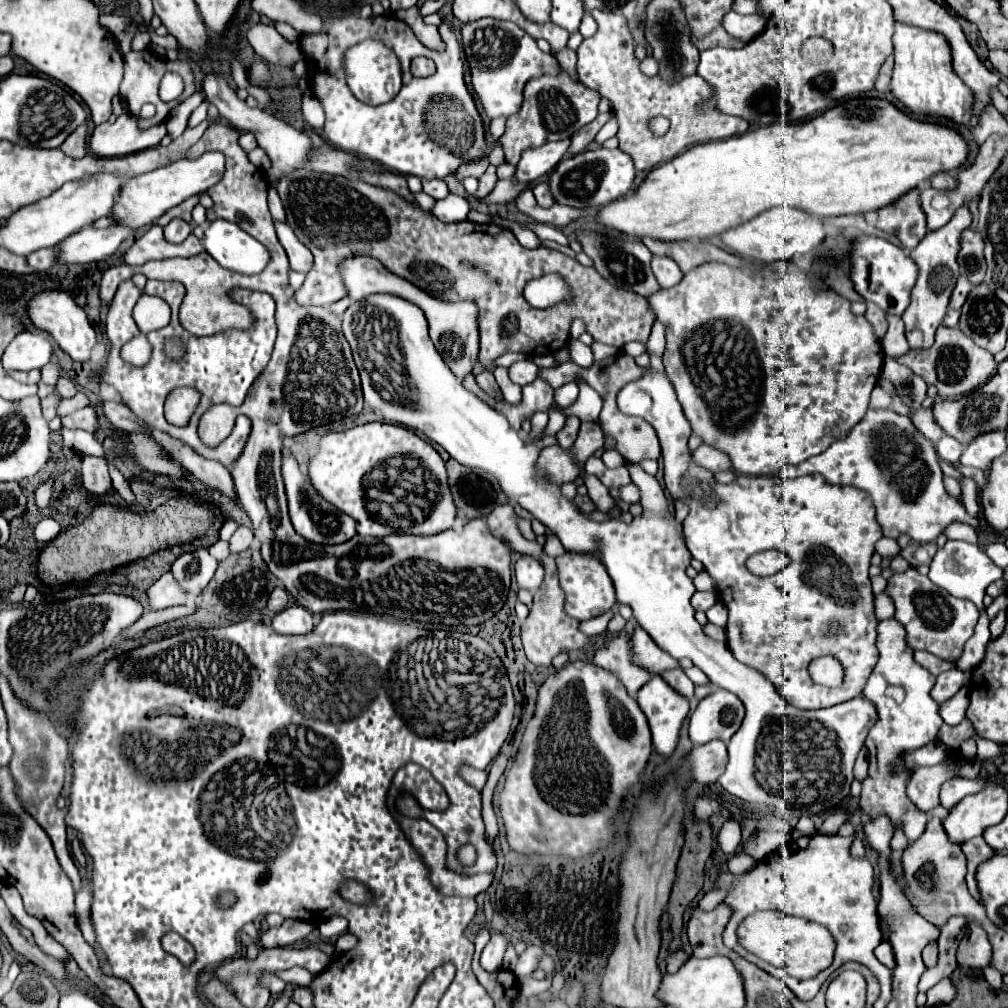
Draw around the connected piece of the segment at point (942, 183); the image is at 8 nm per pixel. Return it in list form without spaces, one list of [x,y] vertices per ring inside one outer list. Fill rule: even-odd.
[[[938,174],[932,178],[932,186],[938,190],[954,190],[956,188],[956,178],[950,174]]]

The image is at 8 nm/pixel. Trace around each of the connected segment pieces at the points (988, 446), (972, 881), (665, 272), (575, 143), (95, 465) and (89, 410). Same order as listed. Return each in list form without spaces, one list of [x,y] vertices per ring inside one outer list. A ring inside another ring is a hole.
[[[992,432],[992,434],[984,434],[984,438],[976,438],[976,442],[970,442],[960,462],[964,466],[974,466],[980,468],[982,472],[988,472],[992,460],[996,460],[1004,452],[1006,452],[1006,434]]]
[[[972,838],[972,842],[966,842],[966,844],[962,846],[962,852],[964,852],[966,858],[968,858],[968,874],[966,874],[968,890],[970,890],[970,894],[972,894],[976,900],[980,900],[980,892],[978,892],[978,884],[976,884],[976,870],[978,870],[978,866],[980,866],[982,862],[990,860],[990,858],[996,854],[996,850],[992,850],[992,848],[984,842],[984,838]]]
[[[652,256],[652,272],[662,288],[672,288],[682,278],[682,270],[668,256]]]
[[[598,114],[590,124],[586,124],[584,128],[580,128],[574,136],[572,136],[572,142],[570,142],[570,148],[568,148],[568,154],[570,156],[576,156],[580,152],[584,152],[588,148],[588,144],[596,138],[598,130],[608,122],[610,114]]]
[[[84,456],[82,458],[82,482],[88,492],[94,496],[108,494],[112,490],[112,480],[108,476],[106,460],[100,456]]]
[[[86,406],[74,414],[68,414],[62,418],[62,424],[66,428],[82,428],[90,434],[96,434],[98,432],[98,416],[96,416],[96,410],[94,406]]]

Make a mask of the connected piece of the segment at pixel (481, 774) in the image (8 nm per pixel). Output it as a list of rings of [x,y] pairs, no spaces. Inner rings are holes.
[[[464,766],[464,768],[460,770],[460,776],[462,776],[466,782],[470,782],[472,786],[476,786],[478,790],[482,790],[484,784],[486,784],[486,780],[488,780],[488,770],[474,770],[474,768]]]

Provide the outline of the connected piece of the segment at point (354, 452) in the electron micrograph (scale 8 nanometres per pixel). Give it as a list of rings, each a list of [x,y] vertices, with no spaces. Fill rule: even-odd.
[[[370,422],[362,424],[344,432],[330,432],[322,438],[320,442],[320,452],[308,466],[308,476],[316,490],[350,514],[358,522],[358,534],[360,536],[388,536],[392,532],[402,532],[402,534],[438,534],[446,528],[452,528],[456,520],[456,504],[448,486],[448,474],[444,460],[440,454],[424,442],[420,436],[414,432],[400,428],[396,424],[386,424],[386,422]],[[396,512],[404,512],[404,518],[398,516],[400,520],[406,520],[402,528],[394,528]]]

